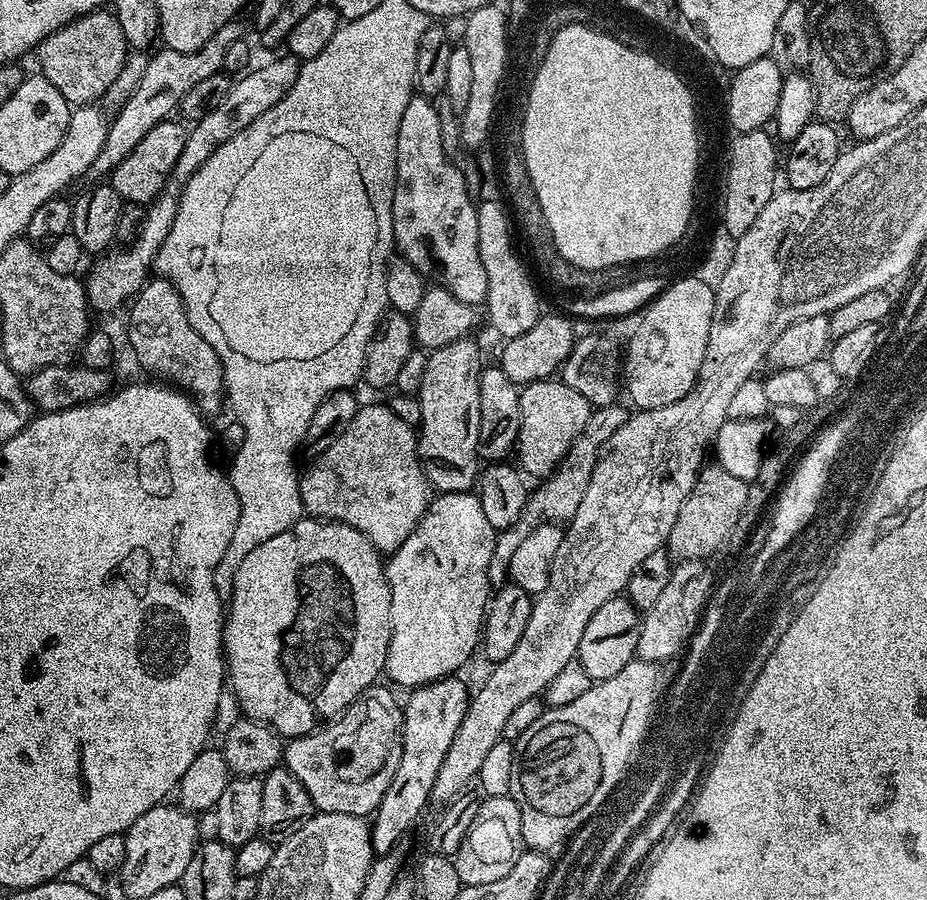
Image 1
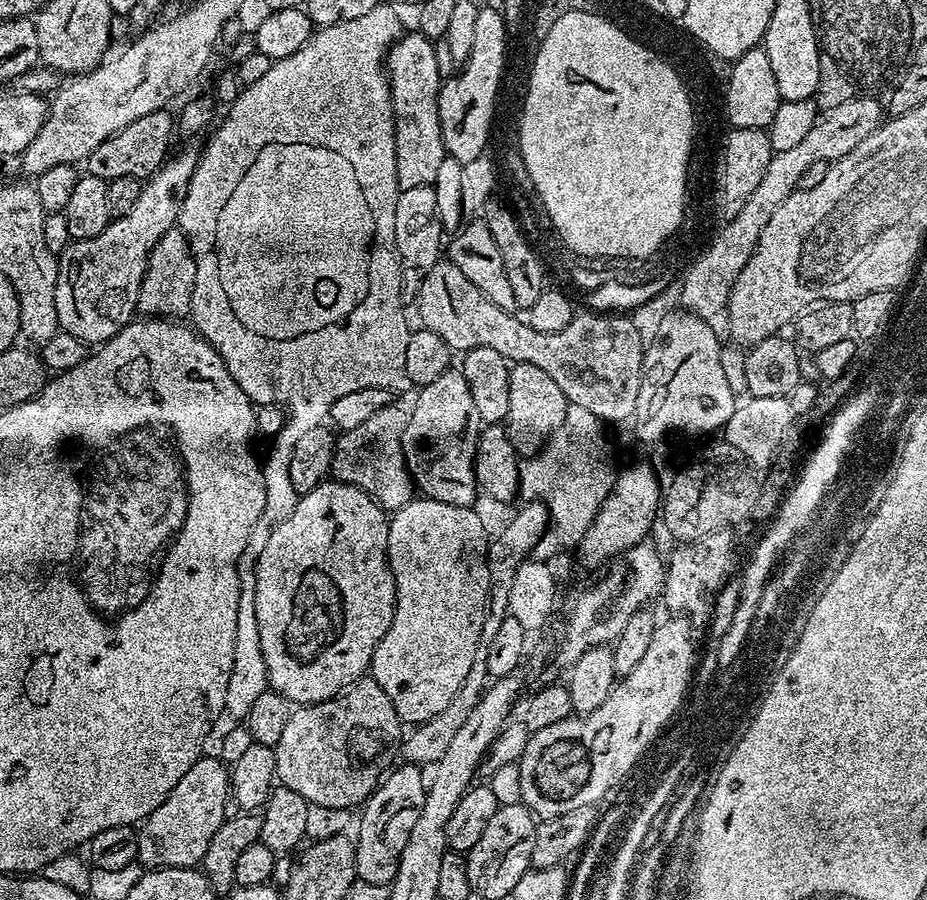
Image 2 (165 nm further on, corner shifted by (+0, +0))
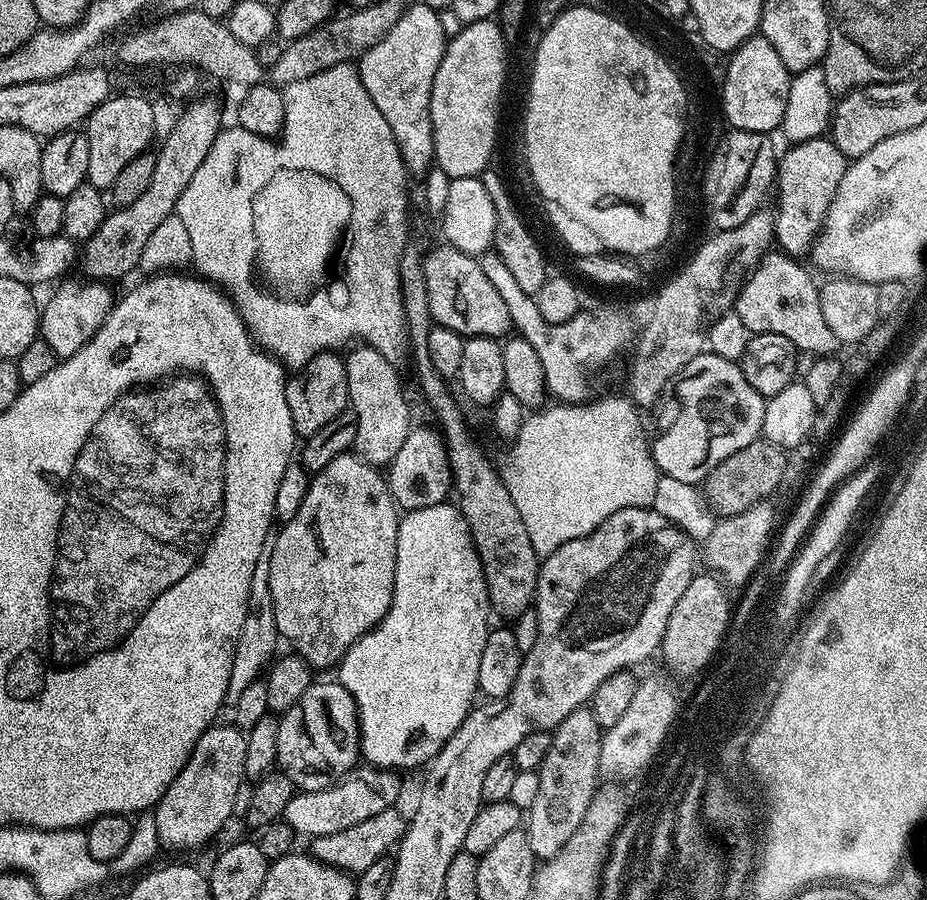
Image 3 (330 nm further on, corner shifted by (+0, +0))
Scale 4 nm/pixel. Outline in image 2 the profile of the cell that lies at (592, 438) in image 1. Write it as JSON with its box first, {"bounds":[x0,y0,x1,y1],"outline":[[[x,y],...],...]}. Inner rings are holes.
{"bounds":[402,502,550,766],"outline":[[[524,502],[524,505],[512,516],[512,521],[501,530],[500,533],[491,537],[488,545],[488,606],[482,624],[482,634],[480,644],[475,650],[473,665],[470,666],[470,674],[466,674],[466,682],[462,682],[458,694],[450,698],[449,704],[439,714],[434,714],[425,724],[419,725],[415,730],[403,737],[402,756],[407,763],[417,766],[435,765],[437,760],[446,754],[450,747],[450,742],[454,739],[454,734],[458,734],[458,729],[465,724],[466,718],[470,715],[470,710],[478,704],[483,696],[489,681],[488,667],[486,666],[487,655],[489,654],[489,644],[502,626],[508,615],[508,599],[510,598],[510,582],[514,582],[514,573],[518,566],[522,566],[524,560],[529,559],[538,546],[538,542],[548,531],[550,521],[548,518],[548,507],[539,502]]]}

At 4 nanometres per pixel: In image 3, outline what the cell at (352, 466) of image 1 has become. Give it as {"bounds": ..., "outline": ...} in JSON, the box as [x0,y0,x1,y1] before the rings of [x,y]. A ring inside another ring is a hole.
{"bounds":[343,342,414,466],"outline":[[[363,342],[349,347],[347,352],[343,362],[349,388],[348,402],[351,411],[356,413],[355,447],[369,464],[387,466],[391,464],[400,441],[408,437],[414,424],[408,413],[404,384],[400,381],[399,370],[396,369],[399,367]]]}

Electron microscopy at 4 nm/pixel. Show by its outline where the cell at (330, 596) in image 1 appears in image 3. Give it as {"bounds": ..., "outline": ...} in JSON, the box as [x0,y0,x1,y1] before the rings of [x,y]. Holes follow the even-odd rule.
{"bounds":[270,451,399,669],"outline":[[[346,451],[334,458],[326,470],[309,479],[306,498],[302,498],[298,514],[283,521],[281,528],[284,529],[276,532],[274,554],[270,558],[270,596],[274,602],[276,630],[292,643],[291,651],[312,669],[335,669],[350,646],[375,628],[390,610],[399,525],[396,500],[388,488],[385,473],[363,456]]]}

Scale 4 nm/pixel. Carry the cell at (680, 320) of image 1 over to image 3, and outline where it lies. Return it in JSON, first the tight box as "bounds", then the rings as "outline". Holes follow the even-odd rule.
{"bounds":[651,350,765,485],"outline":[[[705,350],[700,355],[695,356],[689,364],[676,375],[676,379],[672,381],[670,387],[660,397],[658,411],[656,416],[656,436],[651,437],[652,457],[656,463],[656,467],[661,473],[670,478],[678,478],[681,482],[692,485],[699,485],[708,477],[713,470],[722,462],[726,462],[726,458],[730,458],[730,454],[738,454],[738,450],[742,450],[742,446],[750,446],[750,442],[761,439],[762,436],[762,418],[764,417],[764,401],[765,397],[758,394],[758,390],[754,390],[754,386],[750,386],[750,382],[746,382],[743,370],[740,369],[739,363],[735,360],[727,360],[709,350]]]}

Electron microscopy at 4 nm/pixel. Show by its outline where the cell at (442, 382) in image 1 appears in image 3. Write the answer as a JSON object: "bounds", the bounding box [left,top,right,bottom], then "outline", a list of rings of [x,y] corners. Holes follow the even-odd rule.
{"bounds":[386,427,453,510],"outline":[[[413,427],[405,440],[400,441],[391,464],[386,468],[388,488],[396,500],[397,509],[411,510],[438,506],[449,499],[453,491],[452,471],[448,461],[448,448],[435,427]]]}

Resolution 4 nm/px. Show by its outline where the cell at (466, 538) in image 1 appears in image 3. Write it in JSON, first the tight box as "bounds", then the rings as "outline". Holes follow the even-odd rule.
{"bounds":[338,502,490,770],"outline":[[[445,502],[438,506],[426,506],[405,511],[400,516],[398,526],[398,550],[396,551],[396,569],[394,570],[394,594],[390,602],[390,610],[375,628],[370,629],[362,638],[350,646],[350,650],[340,659],[338,665],[338,682],[350,694],[356,703],[356,716],[360,720],[360,756],[371,767],[386,768],[389,770],[401,770],[400,768],[420,768],[433,760],[450,742],[454,730],[462,726],[462,722],[468,717],[474,707],[474,701],[478,696],[478,666],[482,663],[482,649],[486,647],[486,638],[490,631],[490,607],[488,602],[486,578],[483,576],[482,562],[479,561],[478,550],[472,541],[470,526],[464,515],[460,513],[455,503]]]}

